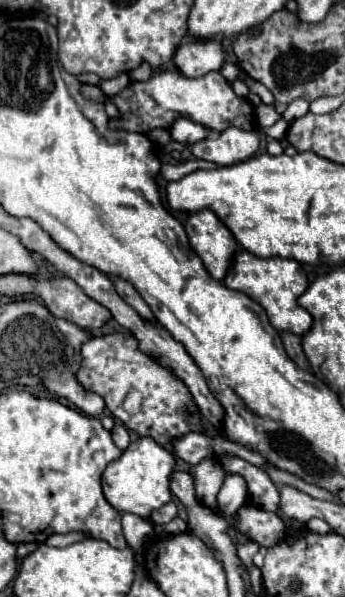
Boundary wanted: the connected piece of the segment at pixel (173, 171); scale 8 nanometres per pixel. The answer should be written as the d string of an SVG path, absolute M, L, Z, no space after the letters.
M191 160L172 165L162 163L158 175L167 181L176 181L198 169L214 169L217 165L204 160Z

